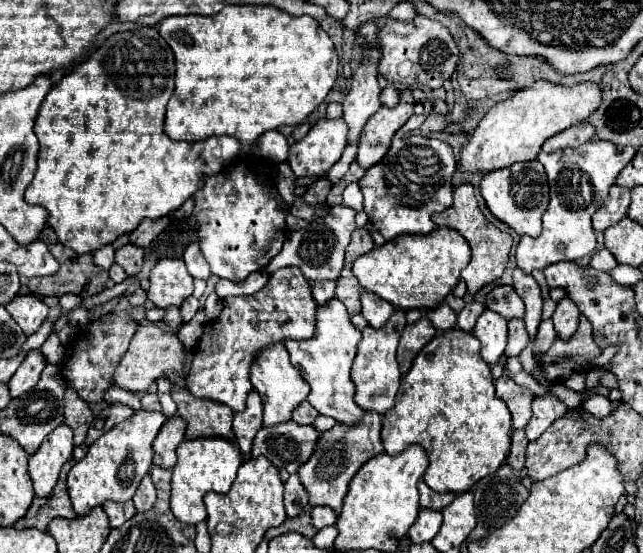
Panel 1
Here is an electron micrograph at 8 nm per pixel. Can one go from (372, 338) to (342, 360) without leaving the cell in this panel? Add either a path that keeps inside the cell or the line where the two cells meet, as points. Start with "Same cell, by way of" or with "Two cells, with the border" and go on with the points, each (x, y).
Two cells, with the border (362, 331), (362, 339), (358, 344), (357, 354), (351, 369), (351, 379), (356, 387), (355, 401), (366, 412)

